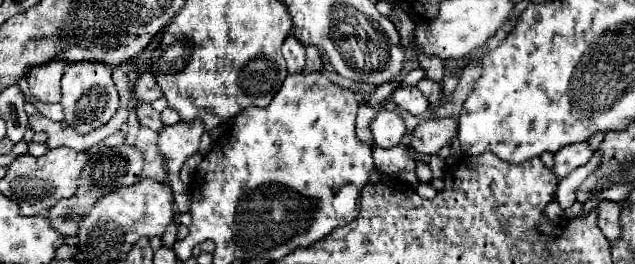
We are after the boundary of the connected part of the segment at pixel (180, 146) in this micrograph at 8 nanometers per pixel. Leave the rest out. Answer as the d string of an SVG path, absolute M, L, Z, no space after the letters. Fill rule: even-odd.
M200 119L194 121L180 121L176 125L164 127L160 131L160 143L158 149L162 153L162 157L166 159L168 165L168 185L174 191L174 201L178 205L178 209L184 213L190 209L191 194L190 188L180 181L180 167L184 165L184 161L198 153L198 145L200 145L200 137L204 133L204 123Z

